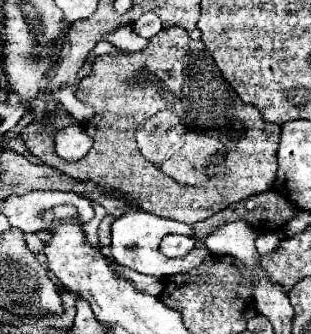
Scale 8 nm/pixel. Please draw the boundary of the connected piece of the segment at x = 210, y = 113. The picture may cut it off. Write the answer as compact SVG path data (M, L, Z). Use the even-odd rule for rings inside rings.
M173 25L161 29L149 39L143 51L97 57L91 75L79 83L75 95L79 101L95 107L95 117L83 125L95 143L81 161L67 163L55 153L53 135L67 125L75 125L75 119L65 109L59 111L53 123L27 125L21 131L21 139L45 165L55 167L81 183L91 181L99 189L131 197L131 205L141 211L193 225L227 205L263 193L273 185L281 127L263 121L263 115L259 115L255 107L239 99L223 79L205 45L191 39L183 27ZM161 111L179 115L179 125L185 131L183 135L197 137L197 151L203 153L201 165L209 167L207 183L195 187L179 185L145 159L147 137L141 135L139 125Z

